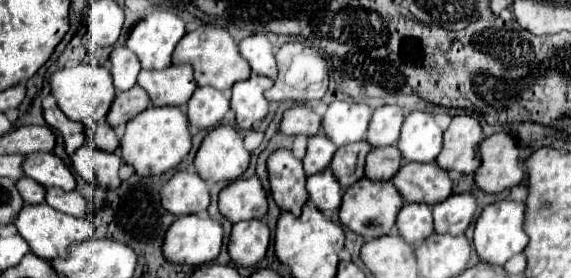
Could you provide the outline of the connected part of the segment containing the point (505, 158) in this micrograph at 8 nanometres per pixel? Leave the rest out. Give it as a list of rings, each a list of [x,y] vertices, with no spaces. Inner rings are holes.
[[[509,133],[485,137],[479,145],[481,165],[473,175],[475,185],[485,193],[501,193],[521,183],[523,169],[519,165],[519,147]]]

